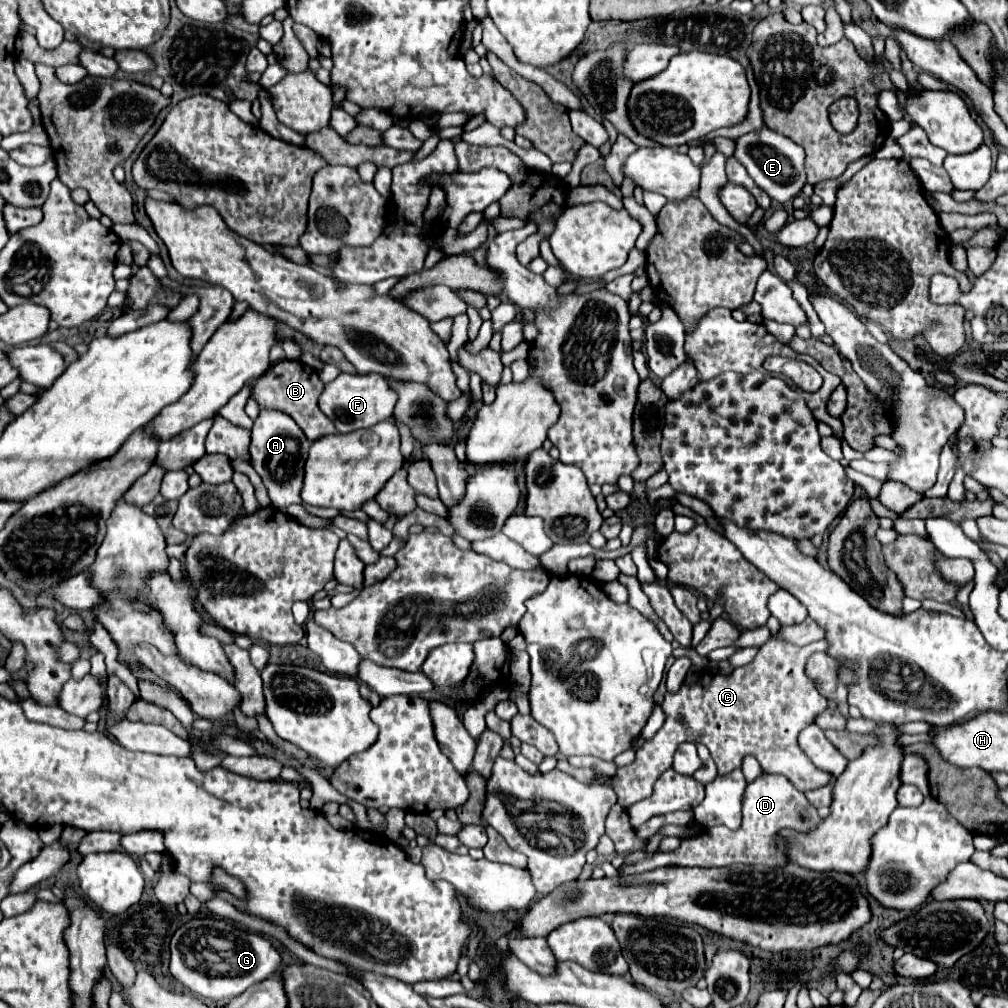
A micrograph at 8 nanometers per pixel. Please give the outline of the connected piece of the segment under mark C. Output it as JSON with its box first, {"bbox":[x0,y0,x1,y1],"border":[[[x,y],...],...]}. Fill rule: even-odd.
{"bbox":[610,617,832,807],"border":[[[770,617],[766,625],[772,635],[760,647],[754,661],[734,669],[728,677],[700,673],[692,687],[682,685],[678,693],[666,693],[660,705],[666,713],[666,723],[636,751],[632,765],[618,767],[616,775],[610,777],[610,787],[618,795],[618,805],[630,807],[650,797],[656,779],[672,767],[672,755],[684,741],[706,745],[720,775],[726,775],[732,767],[740,767],[742,757],[750,753],[760,761],[764,771],[788,777],[800,791],[812,791],[832,781],[832,775],[818,769],[796,743],[802,725],[814,723],[814,717],[828,707],[828,701],[804,675],[806,657],[810,653],[826,652],[828,643],[821,640],[796,647],[776,639],[780,629],[776,617]]]}

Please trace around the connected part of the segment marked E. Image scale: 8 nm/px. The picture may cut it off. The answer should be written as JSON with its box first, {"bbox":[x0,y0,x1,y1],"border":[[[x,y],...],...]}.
{"bbox":[734,127,806,203],"border":[[[764,127],[762,133],[738,137],[734,157],[746,167],[746,171],[754,179],[754,183],[758,183],[772,199],[784,203],[784,201],[796,197],[800,193],[802,185],[806,183],[806,175],[804,175],[804,167],[802,167],[804,149],[800,145],[796,145],[792,139],[788,139],[786,135],[770,131],[768,127]]]}

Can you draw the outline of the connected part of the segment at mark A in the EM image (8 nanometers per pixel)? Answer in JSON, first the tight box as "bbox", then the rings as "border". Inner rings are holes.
{"bbox":[250,411,310,509],"border":[[[260,411],[260,415],[256,417],[250,443],[252,467],[264,479],[274,507],[288,509],[292,503],[304,505],[300,499],[300,481],[304,477],[304,459],[308,455],[308,447],[310,441],[288,415],[282,415],[280,411]]]}

